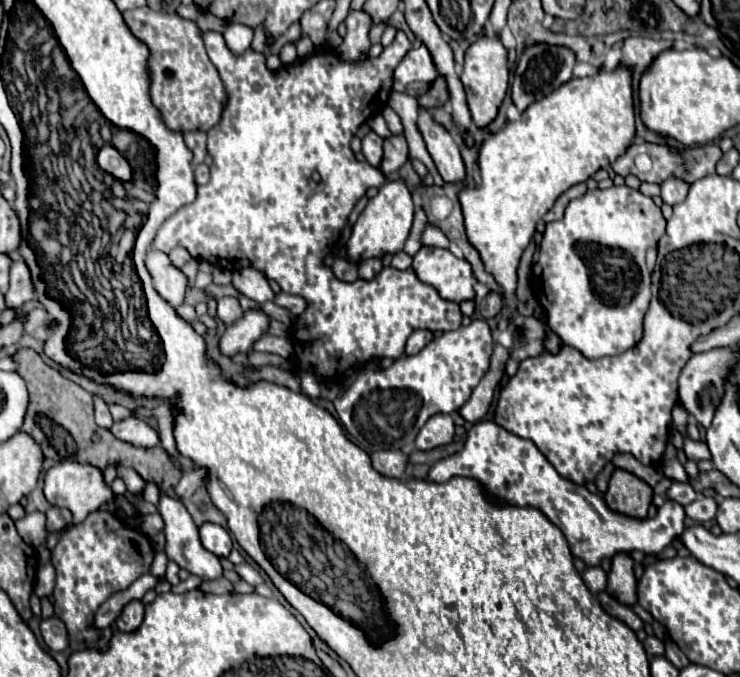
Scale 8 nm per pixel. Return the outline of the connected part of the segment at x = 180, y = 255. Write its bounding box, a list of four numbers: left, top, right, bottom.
[169,246,191,268]

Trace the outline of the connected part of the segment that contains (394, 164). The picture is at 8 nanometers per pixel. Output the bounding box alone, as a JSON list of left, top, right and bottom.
[379,136,409,176]

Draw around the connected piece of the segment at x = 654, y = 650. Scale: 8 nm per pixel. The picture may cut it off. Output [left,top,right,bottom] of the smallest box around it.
[643,636,665,656]

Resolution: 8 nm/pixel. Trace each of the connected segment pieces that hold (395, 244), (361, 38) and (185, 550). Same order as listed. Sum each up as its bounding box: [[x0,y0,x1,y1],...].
[[347,180,413,262],[337,10,373,60],[159,496,221,580]]

